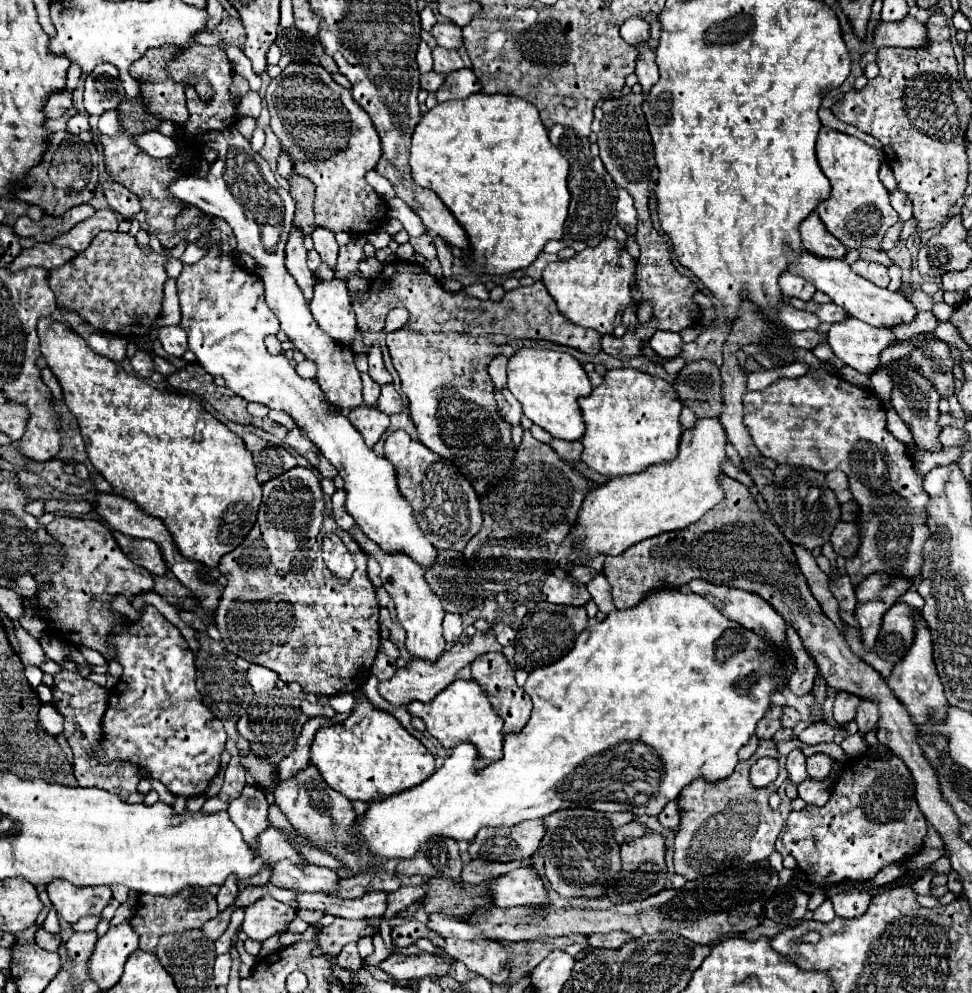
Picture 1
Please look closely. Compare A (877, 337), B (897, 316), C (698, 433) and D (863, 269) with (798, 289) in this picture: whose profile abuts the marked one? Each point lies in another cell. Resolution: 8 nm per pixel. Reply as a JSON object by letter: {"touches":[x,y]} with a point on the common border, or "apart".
{"A":"apart","B":{"touches":[804,278]},"C":"apart","D":"apart"}

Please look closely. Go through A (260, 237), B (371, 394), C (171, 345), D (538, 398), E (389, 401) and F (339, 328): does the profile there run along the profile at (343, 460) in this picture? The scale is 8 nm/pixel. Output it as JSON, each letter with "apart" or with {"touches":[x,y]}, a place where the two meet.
{"A":{"touches":[264,297]},"B":"apart","C":{"touches":[186,335]},"D":"apart","E":"apart","F":"apart"}

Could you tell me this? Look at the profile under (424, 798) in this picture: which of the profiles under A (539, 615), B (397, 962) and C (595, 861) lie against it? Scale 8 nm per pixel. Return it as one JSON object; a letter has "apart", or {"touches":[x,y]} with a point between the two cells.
{"A":{"touches":[565,654]},"B":"apart","C":{"touches":[576,808]}}

